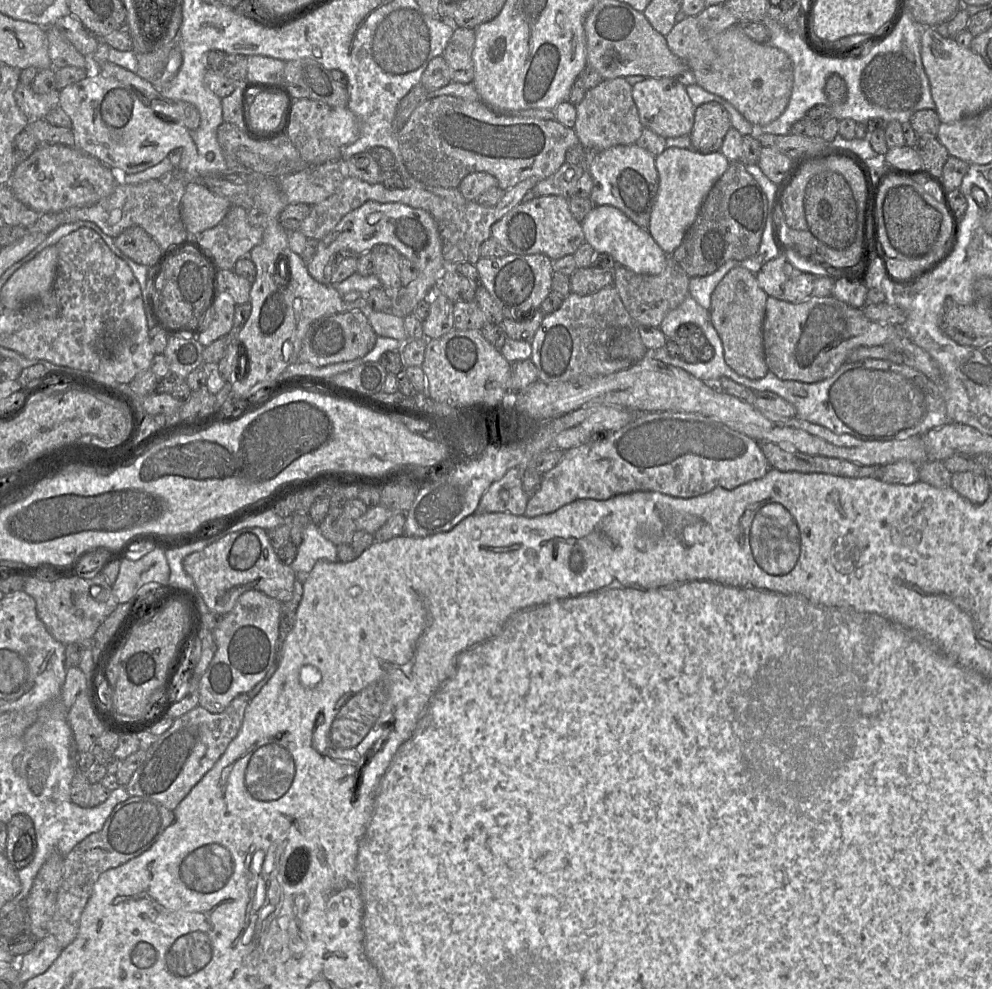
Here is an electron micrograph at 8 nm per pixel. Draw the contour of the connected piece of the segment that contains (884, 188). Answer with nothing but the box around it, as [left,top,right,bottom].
[877,176,960,282]

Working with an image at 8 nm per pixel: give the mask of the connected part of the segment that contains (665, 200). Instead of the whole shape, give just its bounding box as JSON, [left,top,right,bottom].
[647,147,729,255]

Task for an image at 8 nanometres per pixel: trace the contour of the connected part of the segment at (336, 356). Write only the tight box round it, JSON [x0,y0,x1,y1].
[297,310,378,367]

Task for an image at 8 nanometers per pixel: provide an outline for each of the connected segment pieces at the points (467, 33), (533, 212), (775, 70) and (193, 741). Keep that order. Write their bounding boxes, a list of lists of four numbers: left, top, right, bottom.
[[442,28,474,82],[491,195,585,261],[665,16,794,125],[125,694,249,810]]

